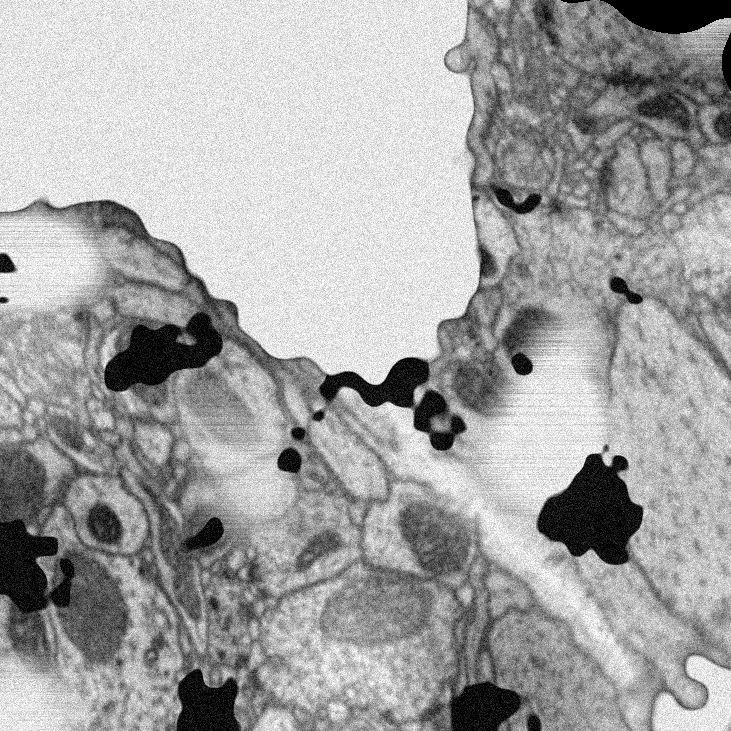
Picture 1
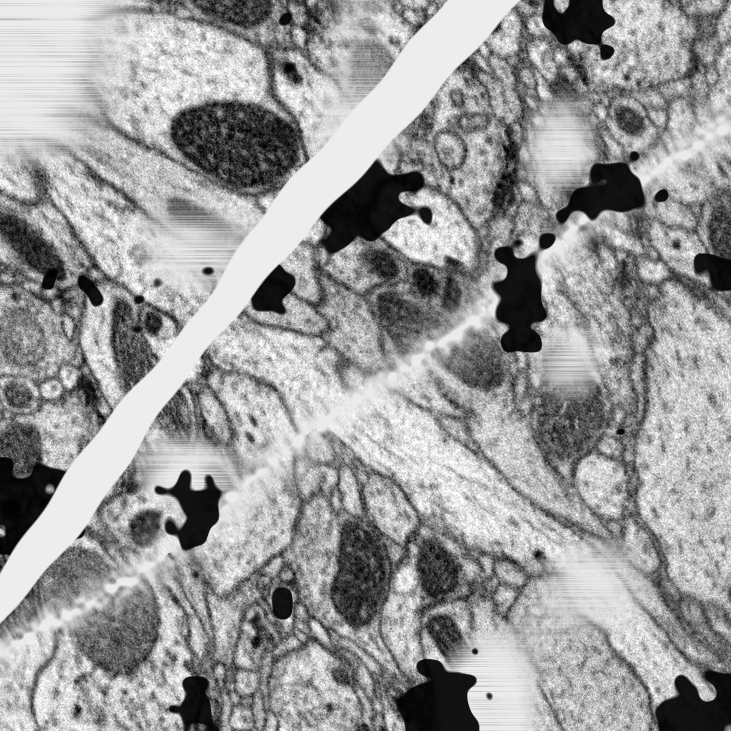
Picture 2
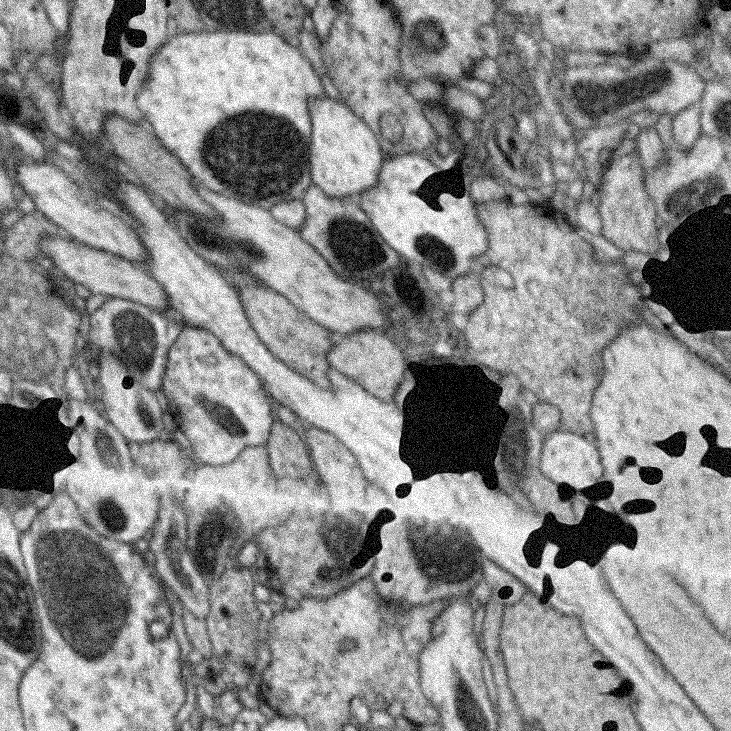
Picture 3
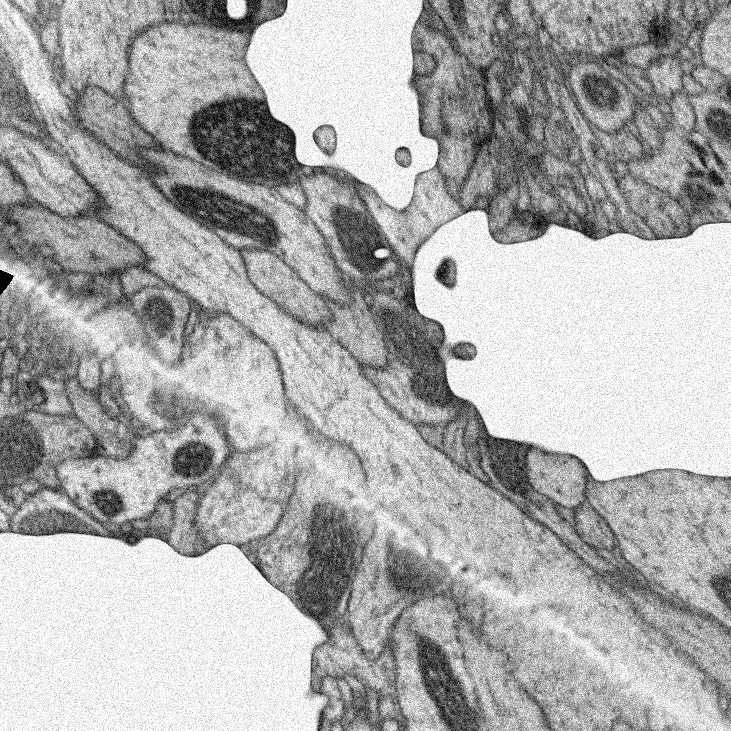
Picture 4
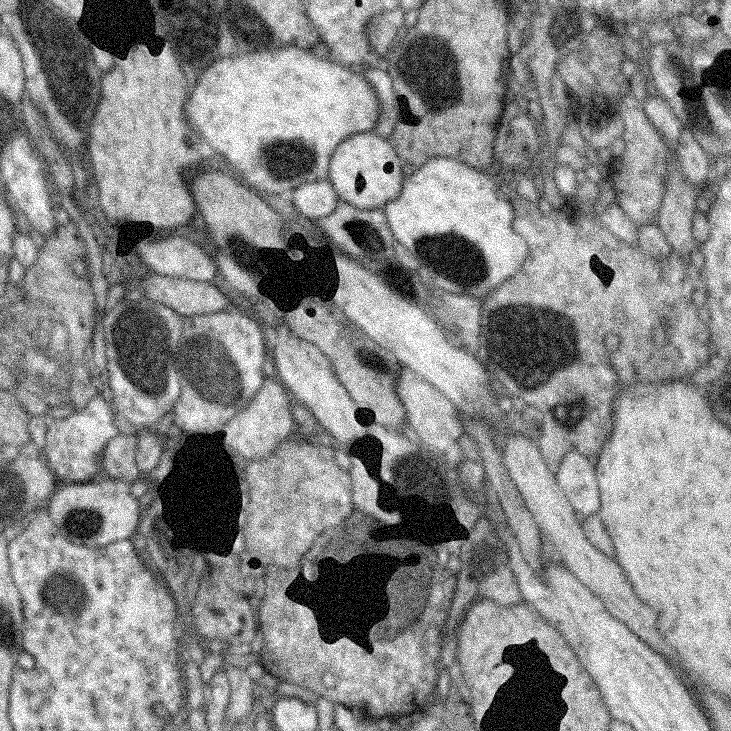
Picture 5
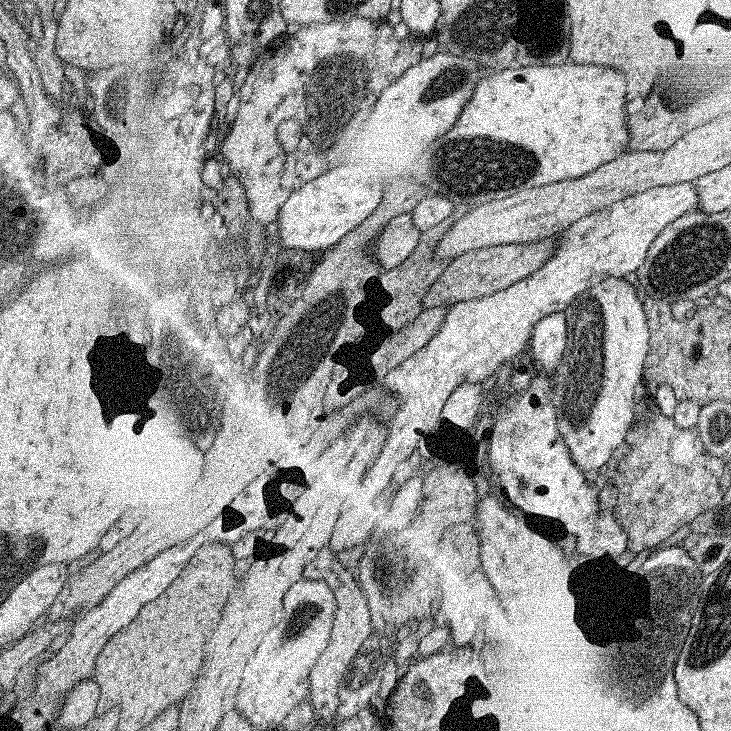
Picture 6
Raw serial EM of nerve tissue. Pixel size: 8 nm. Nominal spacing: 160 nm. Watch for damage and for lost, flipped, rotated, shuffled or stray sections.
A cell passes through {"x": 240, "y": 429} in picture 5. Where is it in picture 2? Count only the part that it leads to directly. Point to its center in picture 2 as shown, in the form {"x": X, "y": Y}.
{"x": 260, "y": 523}

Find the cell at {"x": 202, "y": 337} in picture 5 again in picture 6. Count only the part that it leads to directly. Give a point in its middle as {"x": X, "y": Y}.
{"x": 457, "y": 417}

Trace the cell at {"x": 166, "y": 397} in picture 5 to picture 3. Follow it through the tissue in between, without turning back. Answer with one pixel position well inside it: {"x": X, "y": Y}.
{"x": 141, "y": 337}

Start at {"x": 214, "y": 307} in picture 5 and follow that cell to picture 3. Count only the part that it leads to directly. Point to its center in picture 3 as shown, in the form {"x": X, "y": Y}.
{"x": 104, "y": 275}

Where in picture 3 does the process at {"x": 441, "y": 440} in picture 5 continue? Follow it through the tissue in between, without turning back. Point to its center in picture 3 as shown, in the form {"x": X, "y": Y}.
{"x": 368, "y": 357}

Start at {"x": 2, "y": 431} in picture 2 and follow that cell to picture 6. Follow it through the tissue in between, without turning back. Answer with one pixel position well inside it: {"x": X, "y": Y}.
{"x": 666, "y": 481}

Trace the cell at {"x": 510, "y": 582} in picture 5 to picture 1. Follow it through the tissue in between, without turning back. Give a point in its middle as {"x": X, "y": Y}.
{"x": 507, "y": 595}

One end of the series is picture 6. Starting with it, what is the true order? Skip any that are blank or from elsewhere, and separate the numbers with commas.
6, 2, 4, 3, 1, 5

